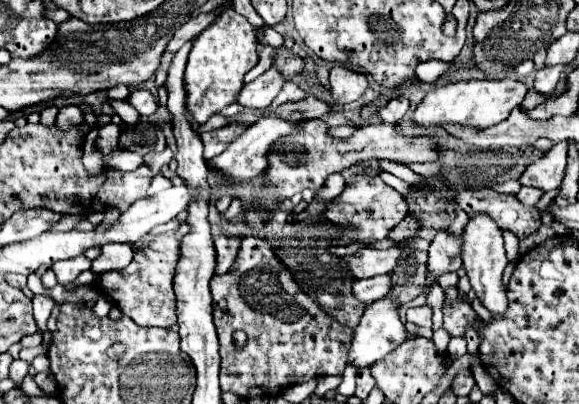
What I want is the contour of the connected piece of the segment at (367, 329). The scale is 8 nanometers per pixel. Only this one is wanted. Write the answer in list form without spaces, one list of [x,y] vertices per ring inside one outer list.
[[[381,298],[365,308],[365,314],[363,314],[359,326],[353,328],[353,340],[351,340],[351,350],[349,350],[347,362],[355,368],[371,366],[403,342],[405,342],[405,326],[399,320],[399,306],[395,306],[395,302],[389,298]]]

